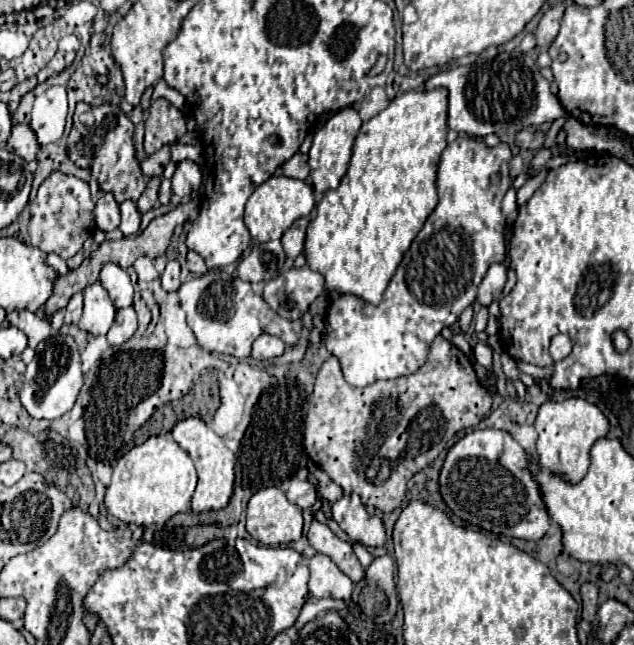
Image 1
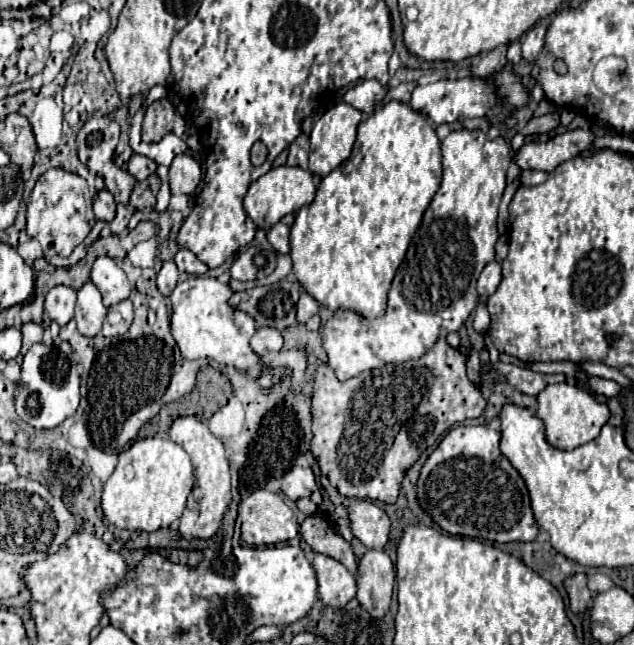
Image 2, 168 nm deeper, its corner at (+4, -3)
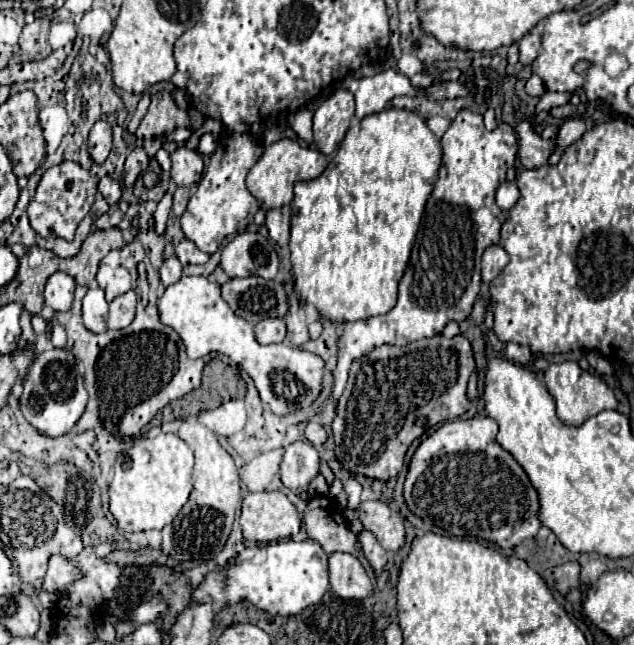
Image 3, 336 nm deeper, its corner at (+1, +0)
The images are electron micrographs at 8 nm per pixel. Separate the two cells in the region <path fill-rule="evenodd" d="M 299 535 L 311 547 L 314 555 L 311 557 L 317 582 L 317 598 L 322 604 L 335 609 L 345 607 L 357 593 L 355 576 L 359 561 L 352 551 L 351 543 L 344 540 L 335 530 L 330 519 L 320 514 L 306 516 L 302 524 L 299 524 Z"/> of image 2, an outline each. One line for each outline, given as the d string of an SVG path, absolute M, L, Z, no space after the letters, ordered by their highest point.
M318 513L306 516L303 523L299 524L299 535L312 548L312 552L328 555L342 563L351 575L357 574L359 561L352 551L351 543L337 533L330 519Z
M314 553L311 563L317 582L318 600L335 609L345 607L357 593L356 575L351 575L342 563L321 553Z

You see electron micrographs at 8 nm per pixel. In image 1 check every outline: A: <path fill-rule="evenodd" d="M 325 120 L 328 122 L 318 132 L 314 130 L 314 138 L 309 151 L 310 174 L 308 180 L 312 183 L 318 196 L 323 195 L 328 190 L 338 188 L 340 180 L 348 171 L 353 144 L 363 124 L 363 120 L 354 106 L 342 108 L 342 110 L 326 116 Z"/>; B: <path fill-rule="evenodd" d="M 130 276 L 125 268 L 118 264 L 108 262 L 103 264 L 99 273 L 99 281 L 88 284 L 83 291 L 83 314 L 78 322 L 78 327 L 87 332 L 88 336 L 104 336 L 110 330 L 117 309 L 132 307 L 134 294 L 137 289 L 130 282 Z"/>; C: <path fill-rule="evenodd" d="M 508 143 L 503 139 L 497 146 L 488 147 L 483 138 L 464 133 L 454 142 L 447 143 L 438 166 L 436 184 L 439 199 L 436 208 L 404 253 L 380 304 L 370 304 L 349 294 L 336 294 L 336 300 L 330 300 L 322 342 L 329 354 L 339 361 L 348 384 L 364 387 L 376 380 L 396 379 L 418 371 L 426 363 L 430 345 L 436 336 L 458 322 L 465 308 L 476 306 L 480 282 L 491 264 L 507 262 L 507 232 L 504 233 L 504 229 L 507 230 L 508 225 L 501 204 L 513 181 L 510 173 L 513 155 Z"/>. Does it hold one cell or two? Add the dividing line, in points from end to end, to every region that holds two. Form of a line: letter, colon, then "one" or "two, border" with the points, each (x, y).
A: one
B: two, border (99, 280), (109, 299), (117, 308)
C: one

